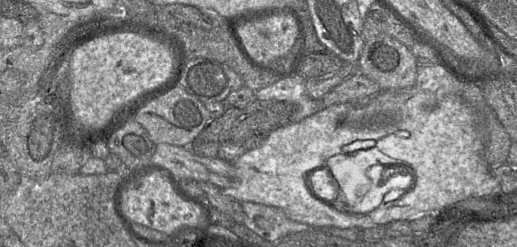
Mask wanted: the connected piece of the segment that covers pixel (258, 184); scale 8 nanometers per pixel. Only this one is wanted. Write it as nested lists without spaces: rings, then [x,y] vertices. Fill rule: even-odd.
[[[413,86],[401,90],[380,90],[364,98],[358,98],[344,103],[328,106],[296,123],[288,123],[272,132],[270,132],[263,144],[255,149],[247,150],[235,162],[235,178],[231,179],[231,186],[222,188],[223,194],[236,199],[239,202],[254,202],[267,206],[281,208],[285,214],[294,221],[308,224],[310,227],[338,227],[350,229],[365,229],[372,226],[386,225],[391,221],[405,220],[411,222],[416,218],[425,215],[435,215],[435,213],[444,206],[456,204],[467,198],[488,197],[495,191],[499,191],[499,184],[496,177],[492,175],[491,168],[485,160],[485,146],[483,142],[483,131],[478,120],[478,114],[467,104],[461,96],[449,97],[446,99],[437,99],[431,93],[424,93],[421,89]],[[407,165],[415,165],[416,169],[412,177],[412,186],[408,191],[391,190],[386,194],[384,185],[384,171],[387,167],[411,169]],[[326,167],[330,172],[332,181],[335,182],[335,199],[332,205],[323,199],[317,197],[309,188],[309,174],[314,169]]]

